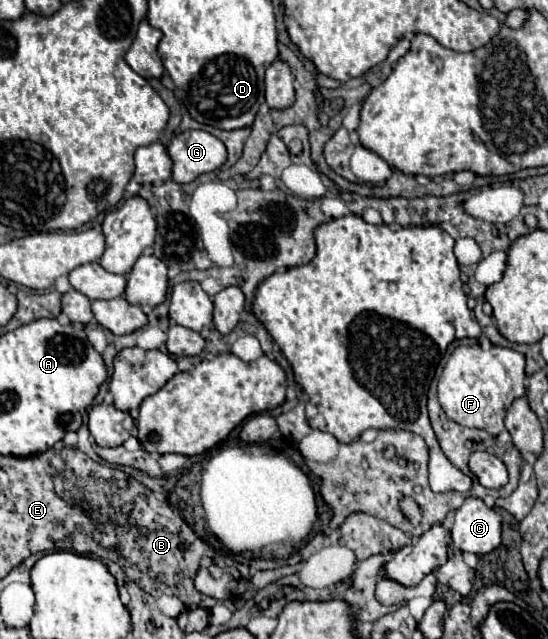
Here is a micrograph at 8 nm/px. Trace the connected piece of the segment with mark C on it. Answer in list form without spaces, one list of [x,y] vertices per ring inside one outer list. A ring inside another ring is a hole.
[[[467,497],[457,509],[451,539],[461,551],[475,555],[491,553],[501,543],[501,515],[487,507],[483,499]]]

